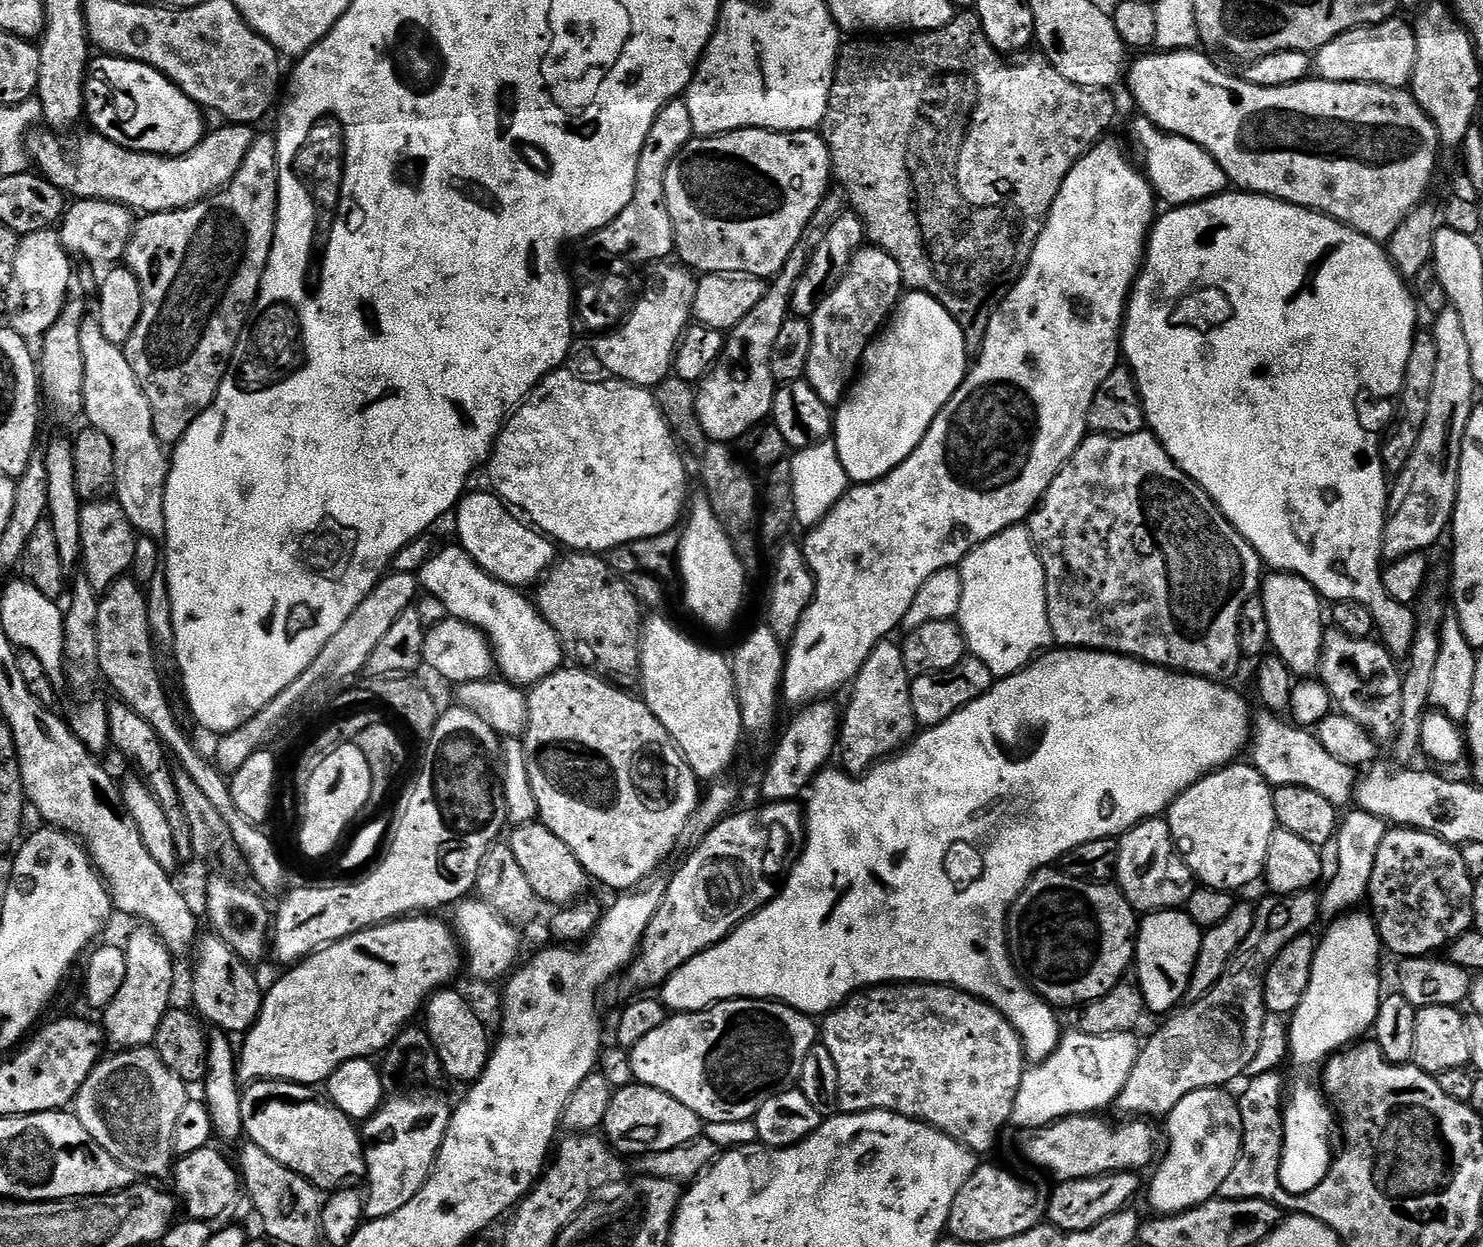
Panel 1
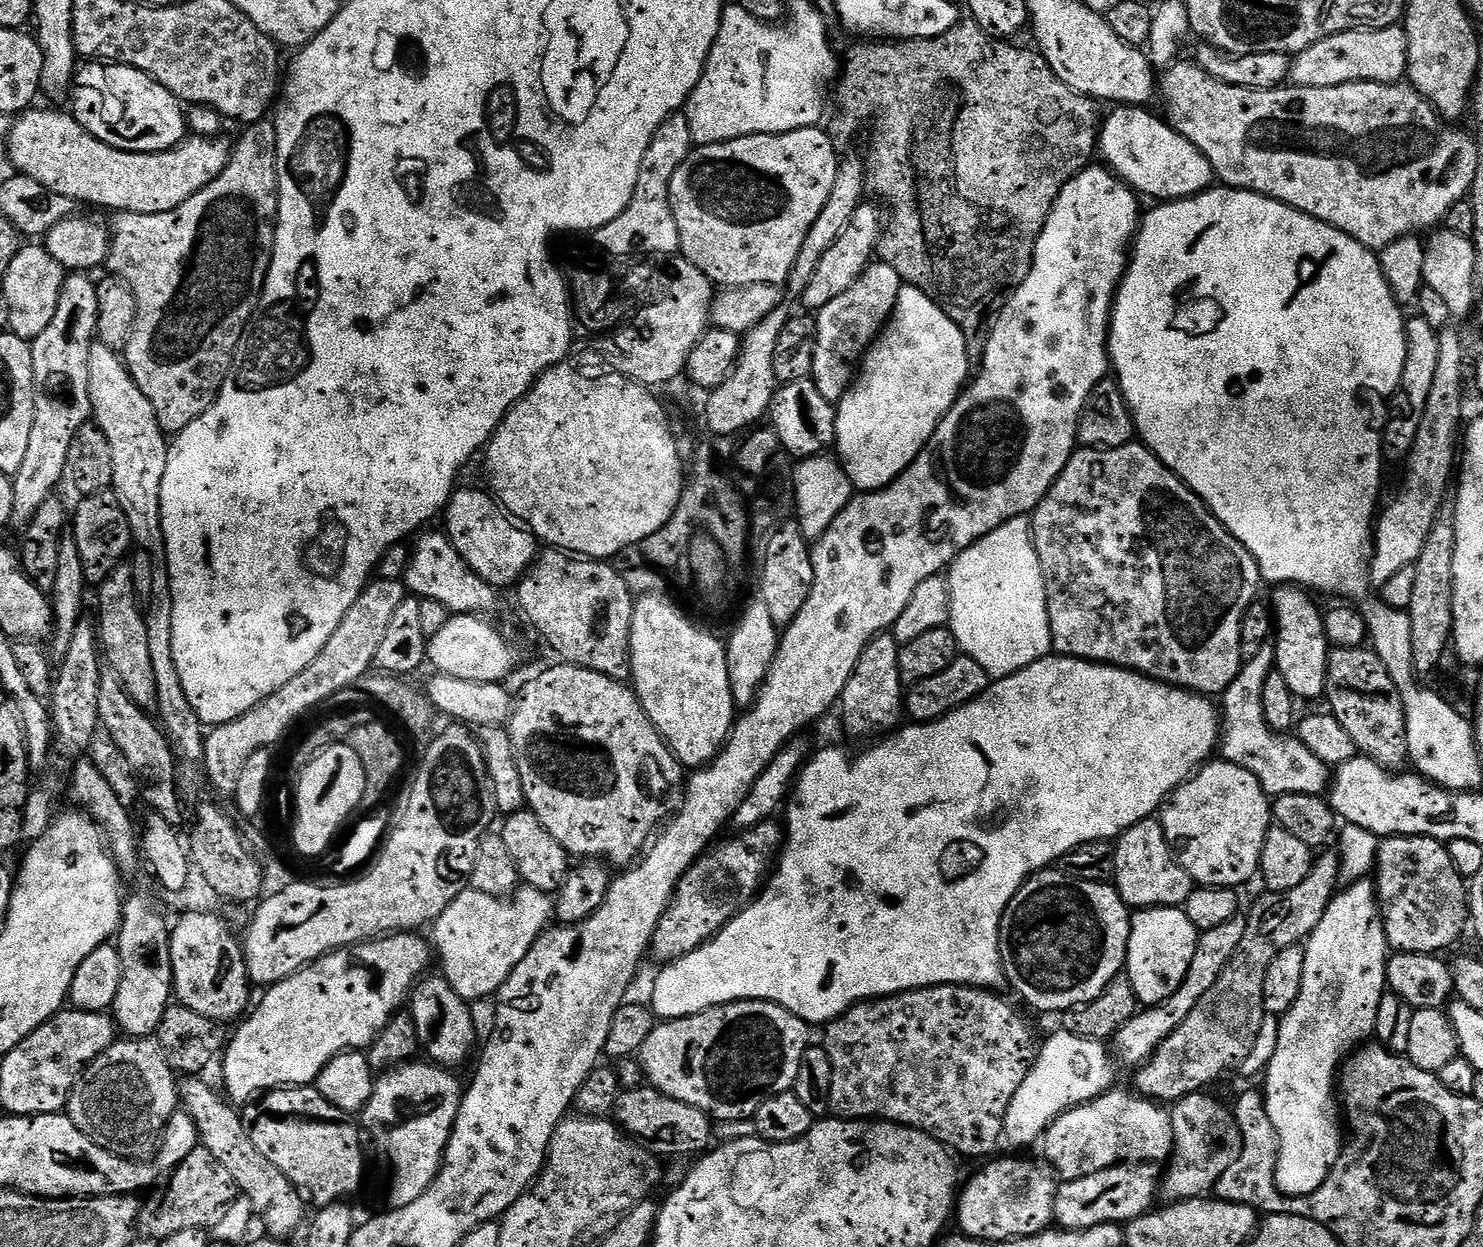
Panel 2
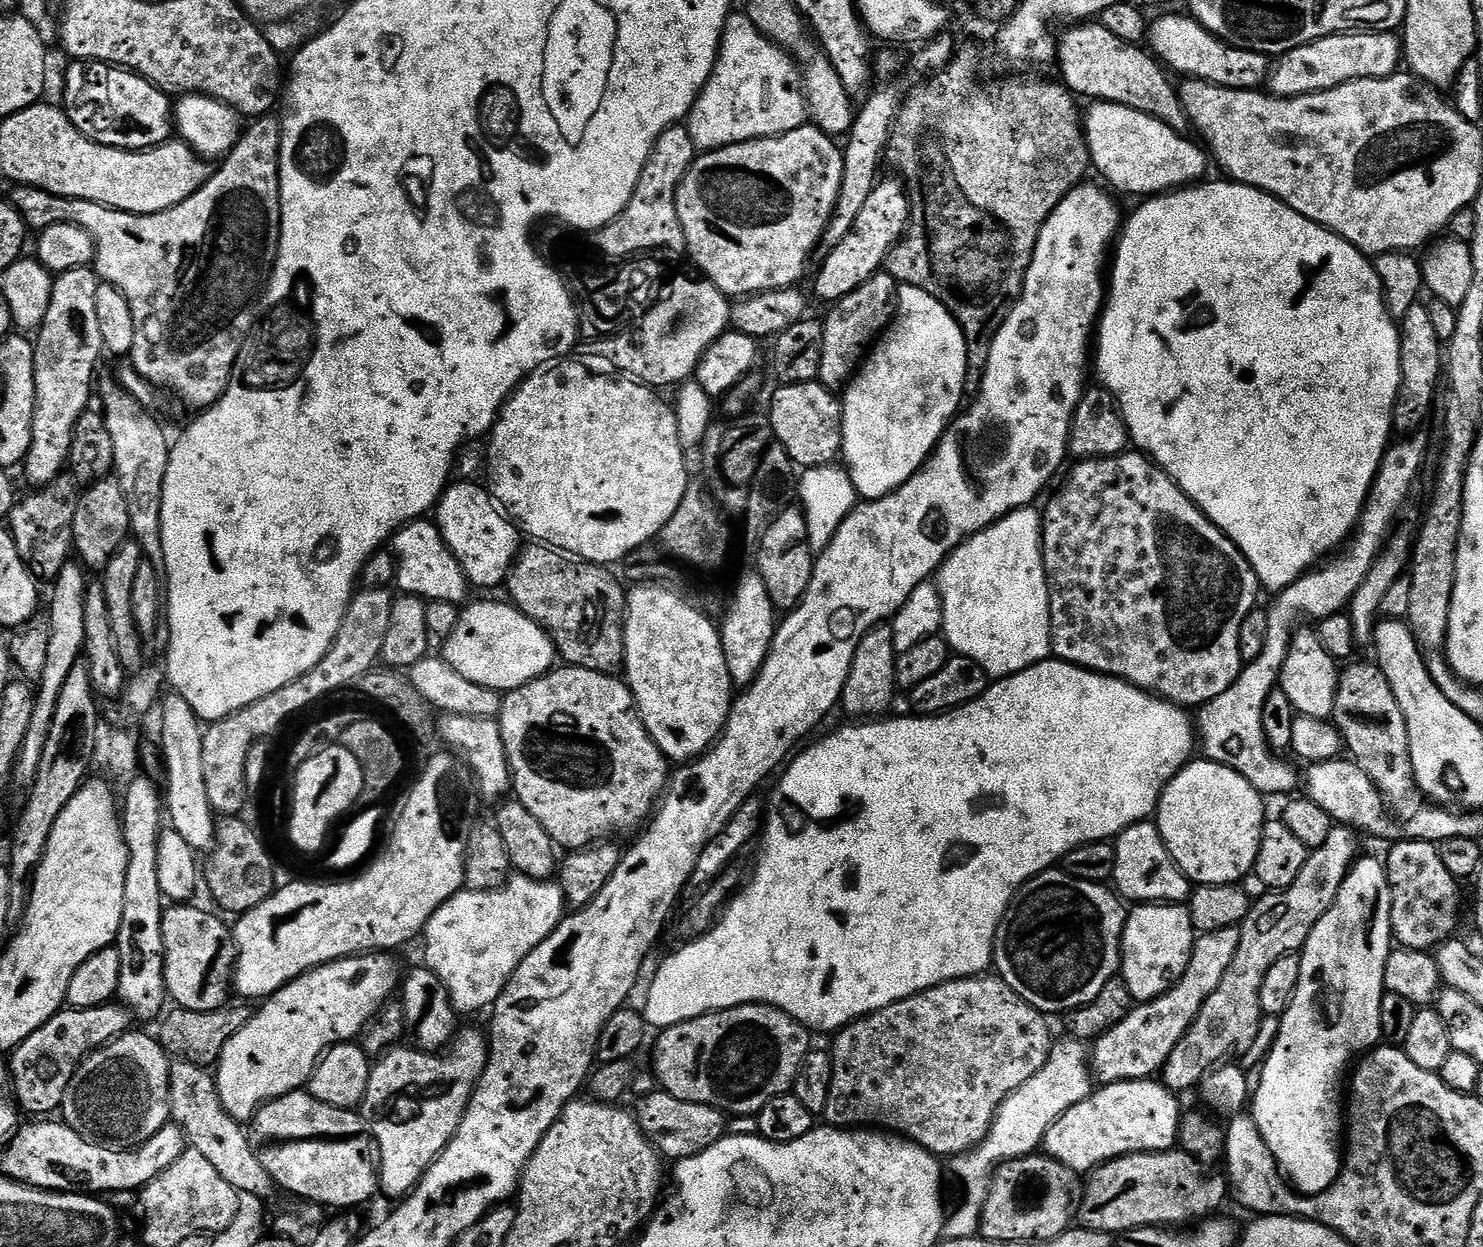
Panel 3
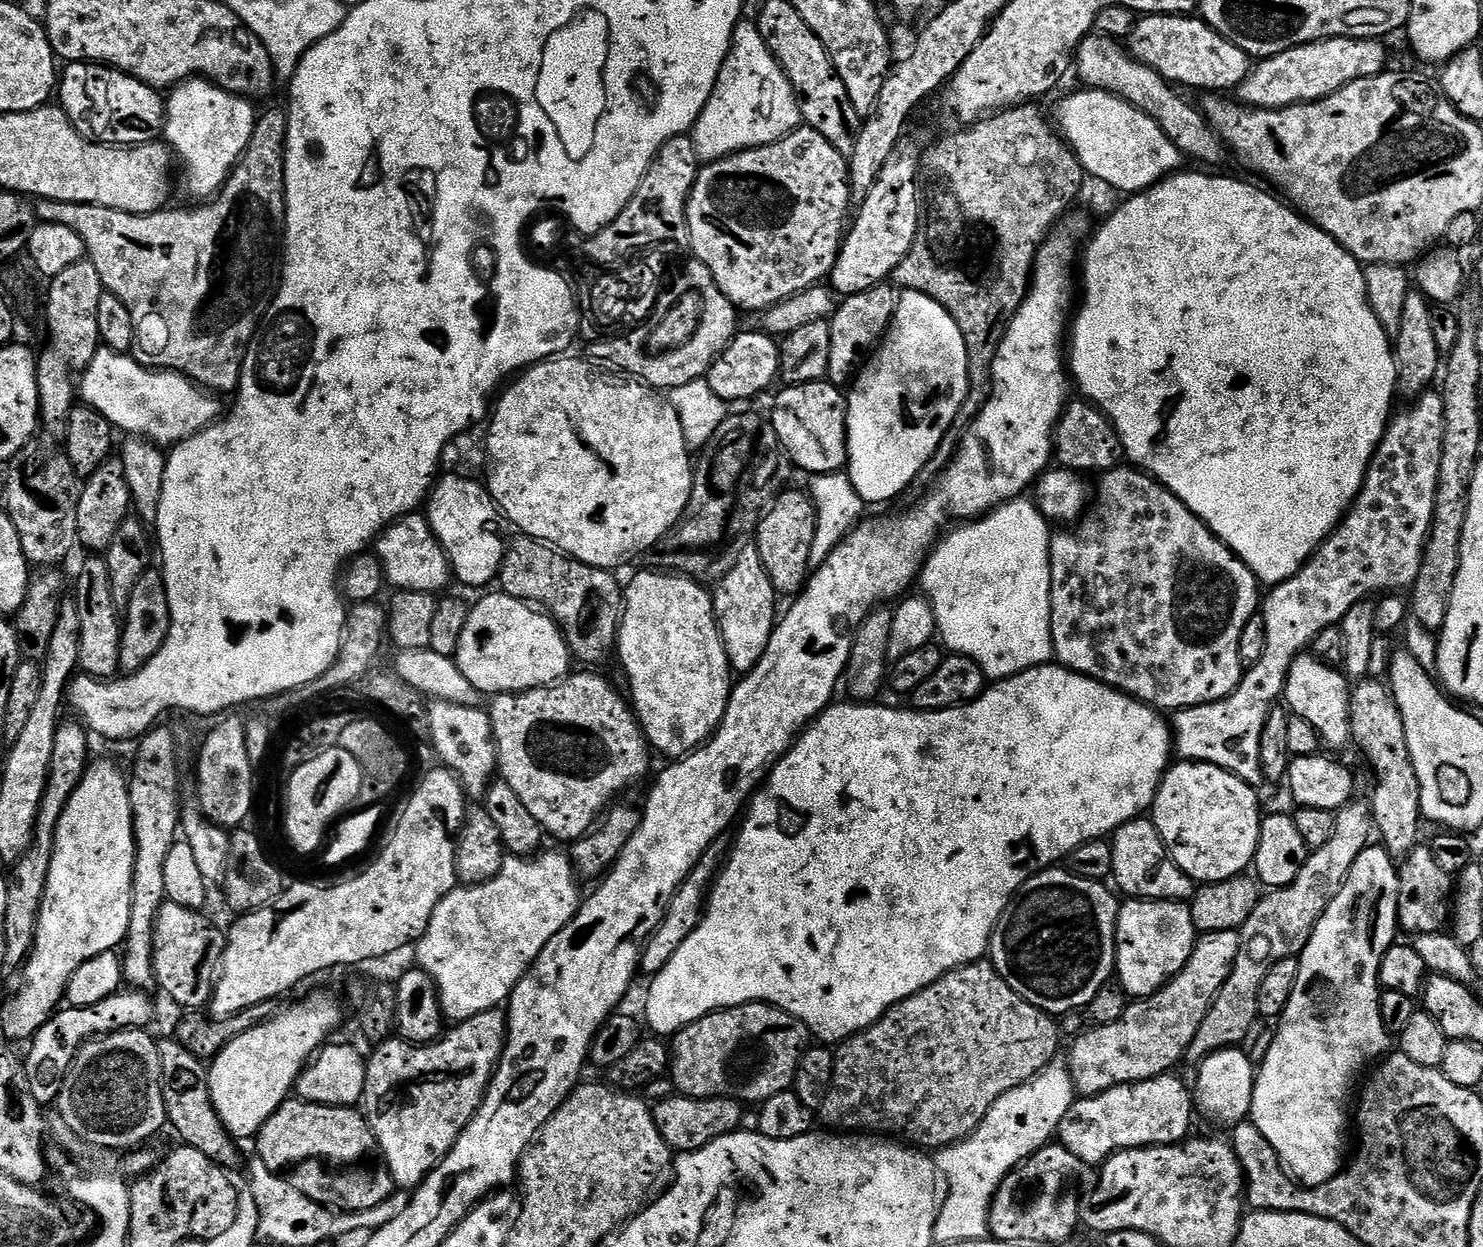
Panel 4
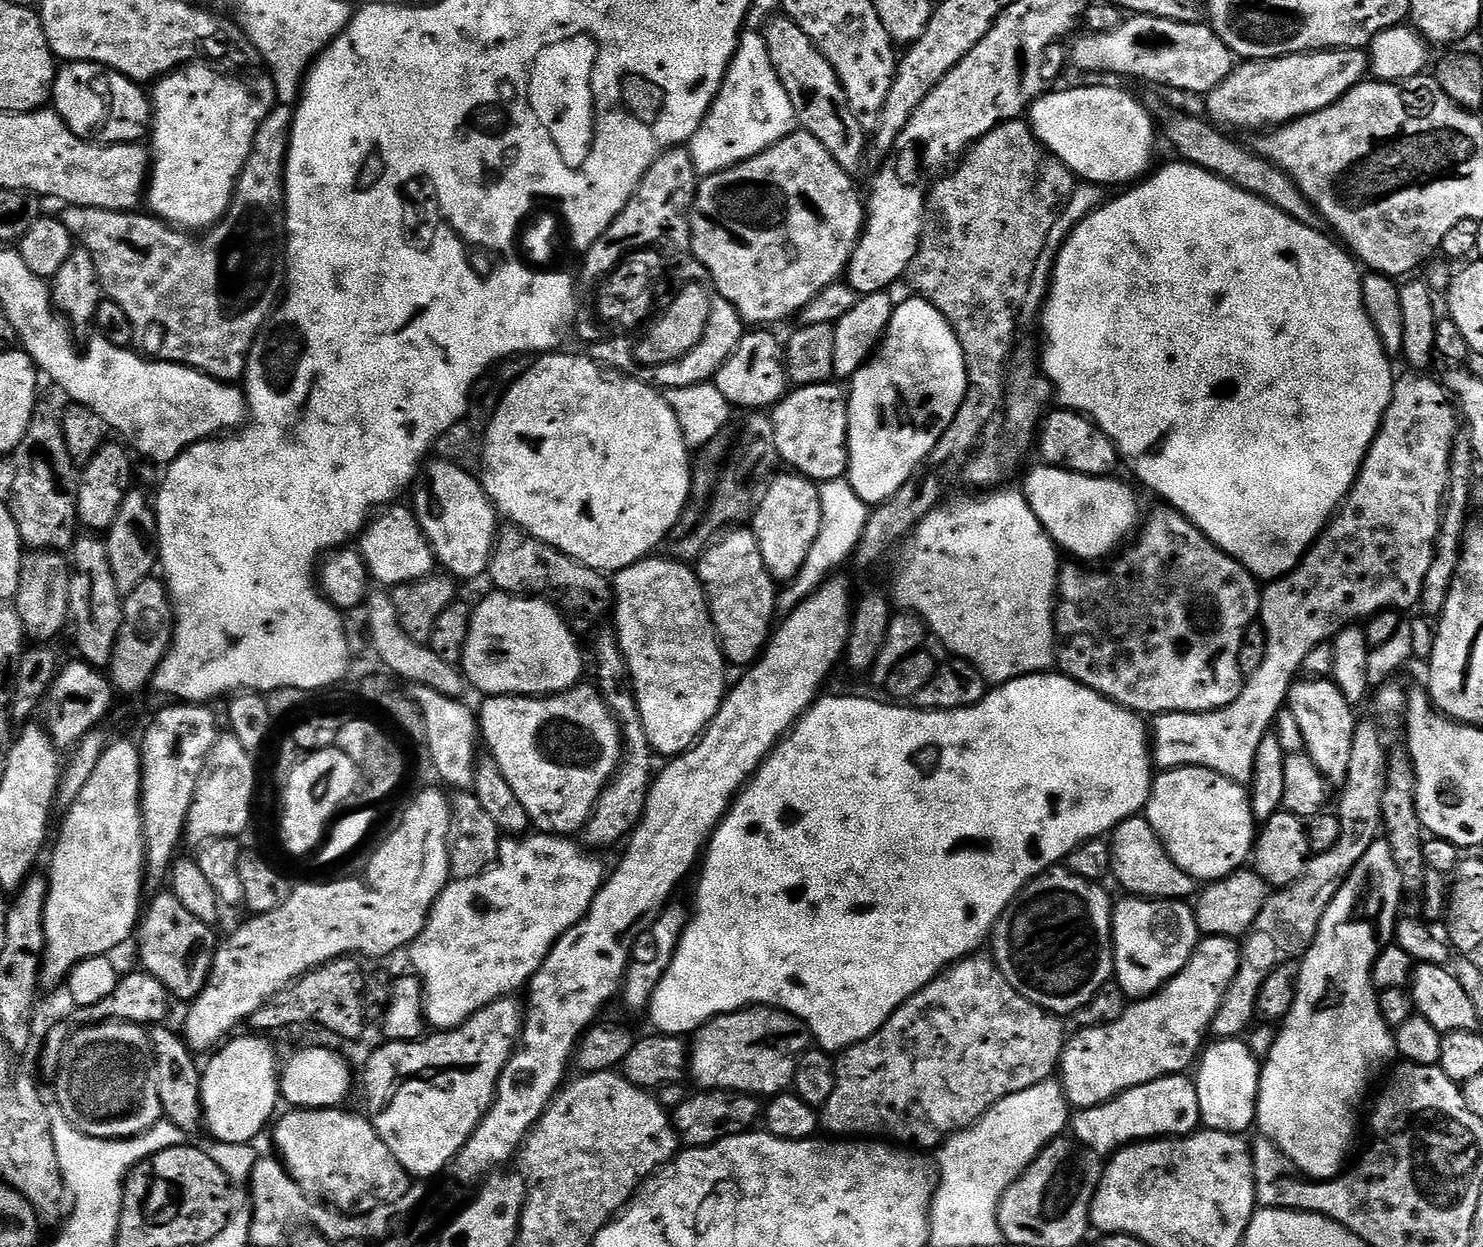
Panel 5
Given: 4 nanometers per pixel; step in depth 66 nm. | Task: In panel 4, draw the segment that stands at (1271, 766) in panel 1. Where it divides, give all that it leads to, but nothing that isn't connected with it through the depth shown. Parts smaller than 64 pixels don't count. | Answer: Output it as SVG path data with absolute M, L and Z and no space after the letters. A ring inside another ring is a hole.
M1429 390L1409 404L1412 405L1405 412L1397 411L1391 417L1388 430L1380 439L1380 445L1376 447L1376 452L1368 464L1364 487L1340 525L1301 566L1298 574L1275 585L1269 591L1272 593L1263 597L1266 650L1262 650L1262 658L1258 658L1258 662L1241 675L1240 685L1226 698L1215 700L1213 704L1179 709L1173 715L1176 717L1171 717L1174 752L1181 761L1213 764L1242 778L1242 782L1253 786L1263 785L1265 778L1260 757L1262 726L1266 722L1268 711L1274 707L1273 702L1279 701L1284 695L1284 683L1292 663L1311 645L1318 633L1337 627L1342 617L1350 610L1350 606L1365 603L1377 594L1396 594L1401 590L1411 589L1422 566L1422 554L1434 518L1434 498L1438 490L1438 470L1442 462L1444 398L1439 391Z

